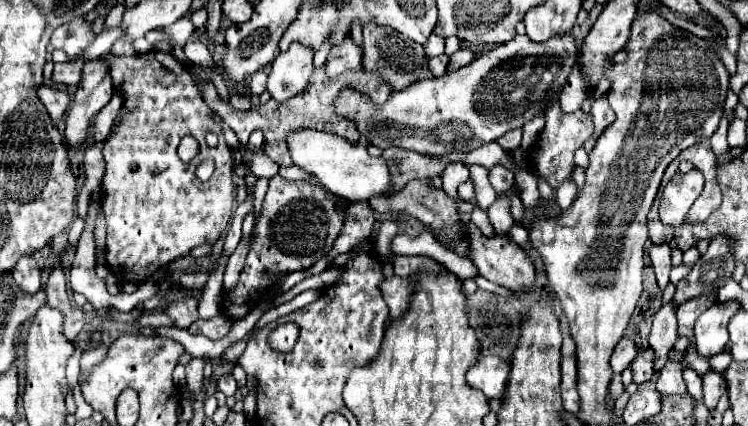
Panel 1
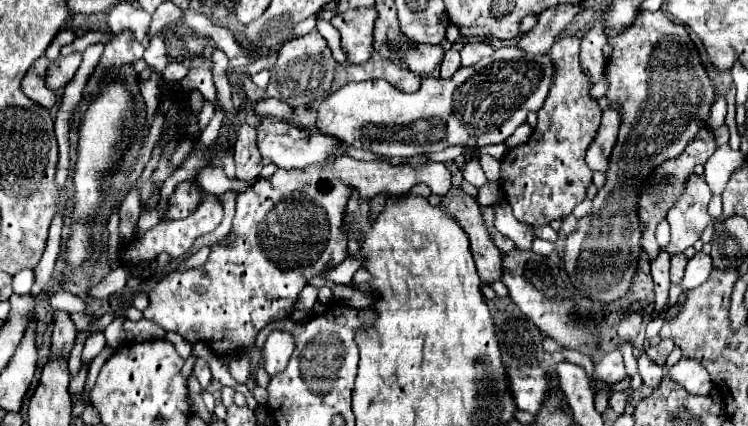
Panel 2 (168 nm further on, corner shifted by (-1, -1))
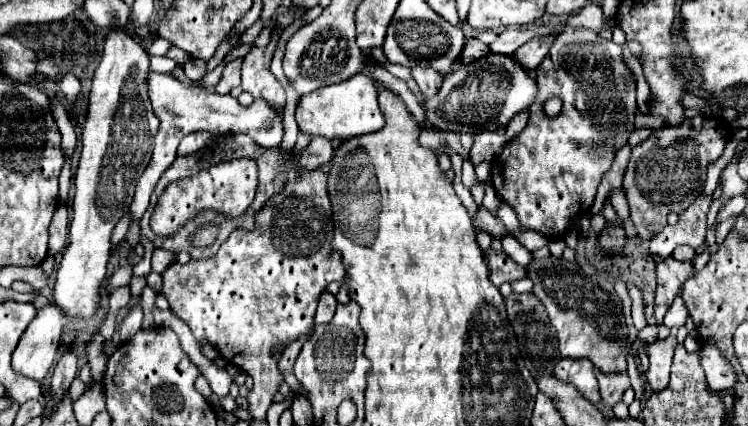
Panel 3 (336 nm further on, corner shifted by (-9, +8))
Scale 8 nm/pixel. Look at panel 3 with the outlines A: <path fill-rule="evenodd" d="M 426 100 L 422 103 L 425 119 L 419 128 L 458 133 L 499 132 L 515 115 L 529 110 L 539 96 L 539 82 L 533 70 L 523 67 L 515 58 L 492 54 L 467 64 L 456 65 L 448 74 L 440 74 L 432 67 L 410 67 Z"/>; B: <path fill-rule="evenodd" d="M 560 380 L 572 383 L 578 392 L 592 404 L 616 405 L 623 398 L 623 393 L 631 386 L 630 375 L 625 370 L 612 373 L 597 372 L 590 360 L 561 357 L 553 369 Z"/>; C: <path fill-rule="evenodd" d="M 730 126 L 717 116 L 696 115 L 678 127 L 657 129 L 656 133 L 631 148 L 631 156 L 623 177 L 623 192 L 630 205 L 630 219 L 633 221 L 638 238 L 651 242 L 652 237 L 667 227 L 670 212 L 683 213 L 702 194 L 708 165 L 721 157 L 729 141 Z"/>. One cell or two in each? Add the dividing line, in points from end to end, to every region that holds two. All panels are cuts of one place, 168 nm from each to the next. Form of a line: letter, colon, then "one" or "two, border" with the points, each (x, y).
A: two, border (443, 74), (435, 95), (426, 98)
B: two, border (597, 372), (596, 379), (602, 404)
C: one

